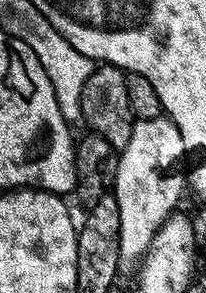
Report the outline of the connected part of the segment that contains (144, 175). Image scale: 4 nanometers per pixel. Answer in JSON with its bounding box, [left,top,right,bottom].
[111,115,187,267]

